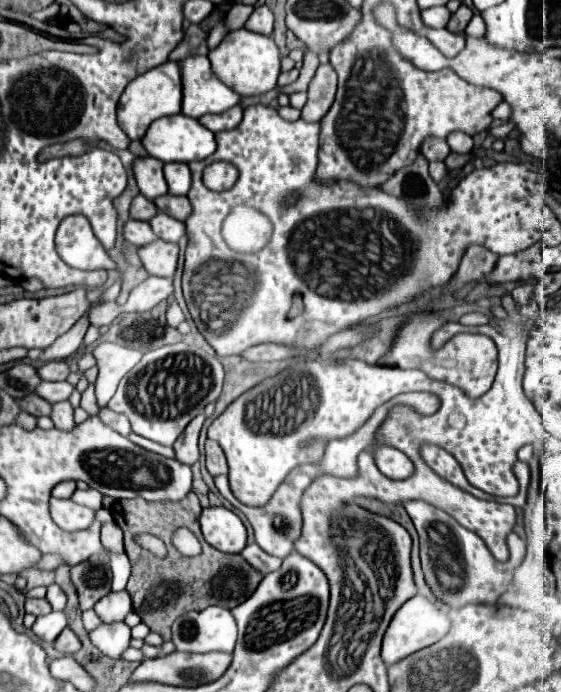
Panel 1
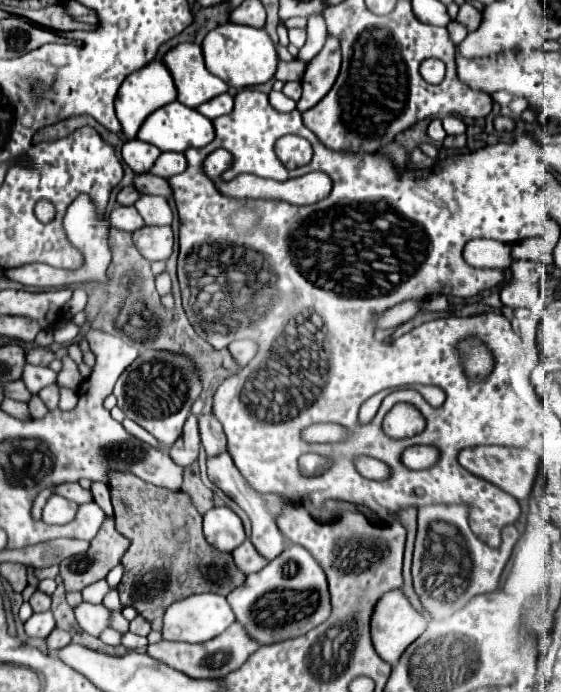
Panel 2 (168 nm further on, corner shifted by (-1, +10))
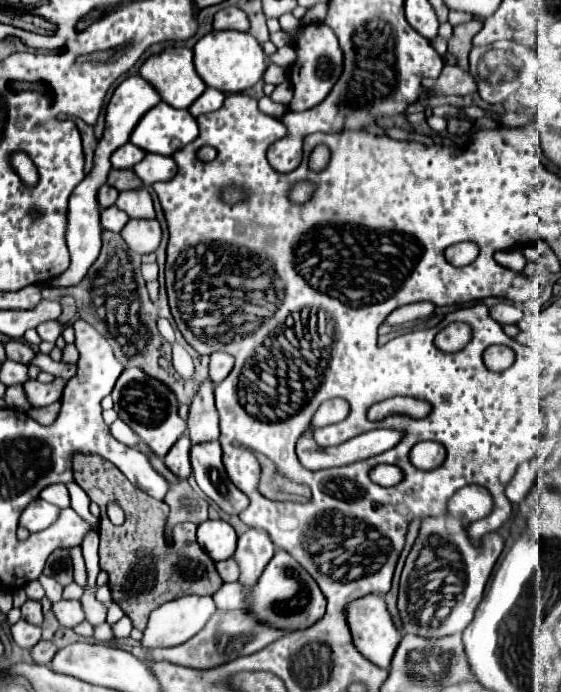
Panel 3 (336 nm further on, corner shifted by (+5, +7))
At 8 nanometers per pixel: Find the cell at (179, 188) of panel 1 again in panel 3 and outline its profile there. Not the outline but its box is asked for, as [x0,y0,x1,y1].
[134,155,176,185]

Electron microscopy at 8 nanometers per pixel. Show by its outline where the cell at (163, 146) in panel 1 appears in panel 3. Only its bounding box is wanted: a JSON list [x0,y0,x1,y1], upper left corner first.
[130,101,196,155]

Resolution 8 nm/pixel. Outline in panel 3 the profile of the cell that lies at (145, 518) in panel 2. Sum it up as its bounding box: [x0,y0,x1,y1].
[74,453,224,631]

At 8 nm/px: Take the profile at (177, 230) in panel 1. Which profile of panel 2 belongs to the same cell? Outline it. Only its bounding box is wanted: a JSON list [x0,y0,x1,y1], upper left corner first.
[134,194,172,226]

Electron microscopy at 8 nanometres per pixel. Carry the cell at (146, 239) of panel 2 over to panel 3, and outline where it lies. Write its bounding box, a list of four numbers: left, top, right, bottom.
[120,219,162,255]

